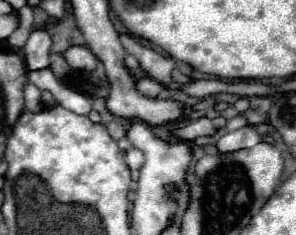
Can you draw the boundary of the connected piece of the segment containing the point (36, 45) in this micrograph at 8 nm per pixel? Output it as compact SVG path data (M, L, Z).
M34 29L24 45L24 57L26 57L26 67L28 69L44 69L48 67L48 57L50 57L50 35L42 29Z

